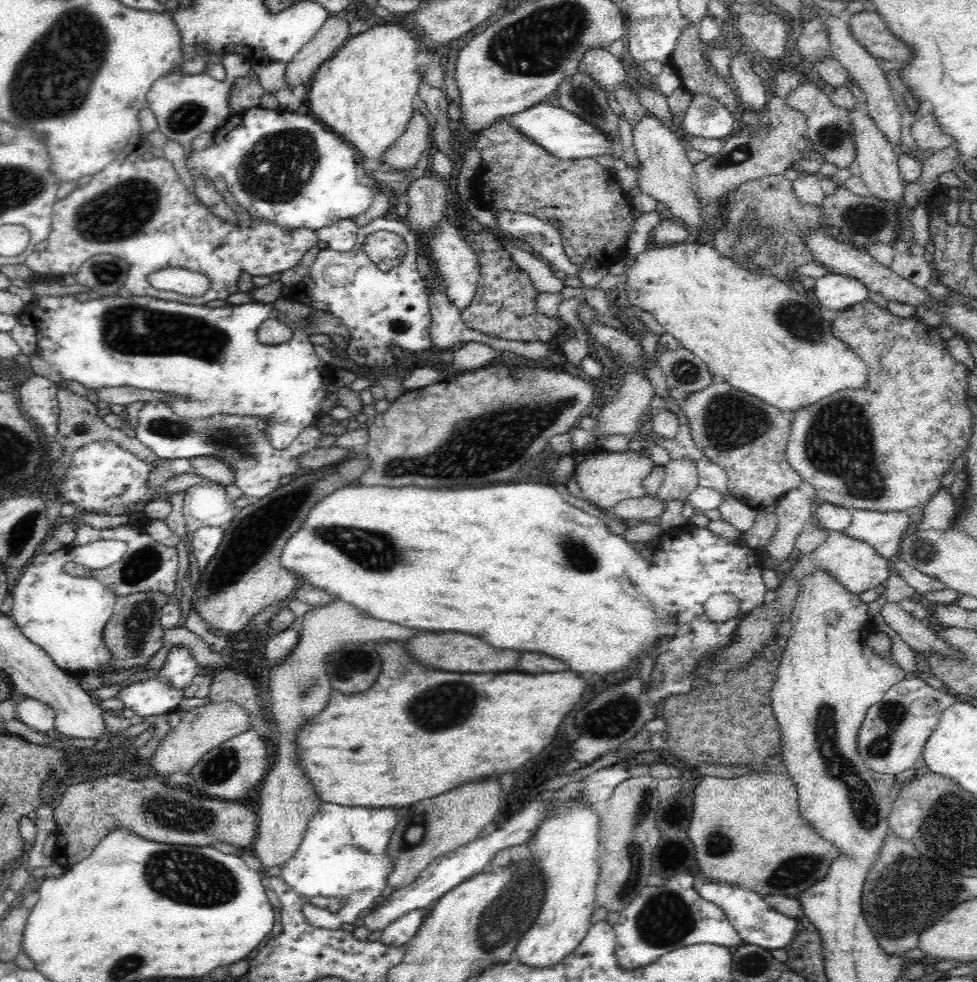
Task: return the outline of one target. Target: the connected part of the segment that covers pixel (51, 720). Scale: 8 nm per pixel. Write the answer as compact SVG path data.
M27 698L16 707L16 719L38 733L53 734L55 731L55 713L42 702Z

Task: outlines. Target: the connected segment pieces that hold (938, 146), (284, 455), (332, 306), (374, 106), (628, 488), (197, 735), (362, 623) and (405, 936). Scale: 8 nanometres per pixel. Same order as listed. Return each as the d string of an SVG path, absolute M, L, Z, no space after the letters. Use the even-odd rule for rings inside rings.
M932 113L914 120L910 128L918 152L931 153L932 155L952 145L952 139L940 131Z
M164 401L145 403L137 415L137 420L138 425L133 429L134 437L152 450L158 458L176 460L196 458L204 454L217 456L218 460L231 464L236 473L234 483L252 500L264 498L278 488L278 478L293 477L306 471L296 463L296 458L318 447L320 438L324 436L314 422L307 426L288 448L283 451L276 450L264 435L264 421L256 417L216 415L207 419L185 419L174 414Z
M383 217L372 220L368 226L359 228L355 248L350 252L338 253L328 247L320 249L308 275L293 285L287 295L294 302L323 310L342 320L352 337L348 341L345 358L355 364L394 370L397 361L388 346L394 344L402 350L432 349L429 293L426 282L417 270L417 239L410 230L404 222L398 220L386 220ZM379 231L398 234L407 244L404 260L388 274L381 273L376 263L364 253L364 243L368 236ZM329 265L354 266L354 272L346 272L346 278L331 278L328 275ZM360 350L366 350L366 353L361 354Z
M385 23L376 24L369 28L368 31L350 36L328 60L324 61L324 64L320 65L320 68L318 68L312 77L312 84L310 84L308 96L305 99L307 112L312 113L312 116L316 118L316 121L322 123L324 126L328 126L332 132L340 134L340 136L342 136L342 138L348 143L348 145L352 146L352 148L356 148L356 150L362 154L364 162L378 162L380 166L382 166L381 169L388 169L383 162L383 154L388 150L388 148L390 148L390 146L392 146L392 144L394 144L394 141L397 138L400 138L408 121L412 118L413 100L418 92L418 84L420 84L420 73L418 73L418 69L416 69L418 66L416 65L414 58L416 58L416 54L418 54L421 49L423 48L418 48L418 45L416 45L416 39L414 39L414 36L412 36L410 32L406 32L404 28L396 25L386 25Z
M608 451L584 460L576 468L576 482L586 500L590 500L598 509L610 513L613 506L623 500L647 496L642 480L652 471L655 464L649 457L639 456L634 451L618 453Z
M220 702L207 704L199 708L192 708L181 713L181 719L176 728L170 729L156 748L153 756L148 760L152 770L164 778L180 772L191 774L191 770L200 762L200 759L210 750L221 746L222 743L238 734L244 733L251 726L251 719L247 713L234 702Z
M335 598L324 606L316 606L302 616L301 629L298 630L298 642L292 646L292 651L286 658L269 669L269 694L272 699L270 716L278 727L277 757L268 774L263 777L259 785L260 812L258 812L257 837L250 850L258 856L261 867L281 866L298 850L308 823L318 808L324 804L318 794L314 792L315 786L300 768L296 758L296 740L300 729L316 715L322 714L328 708L332 698L332 682L328 676L328 664L334 654L344 646L352 644L366 644L378 640L408 640L416 634L416 630L398 626L392 622L380 622L376 618L362 618L364 612L356 606Z
M430 907L413 910L402 918L398 918L382 931L380 941L386 946L402 948L416 934L420 922L428 914L428 910L430 910Z

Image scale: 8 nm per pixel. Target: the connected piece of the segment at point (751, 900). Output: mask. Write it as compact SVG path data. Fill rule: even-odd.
M706 882L700 889L699 895L708 902L720 907L731 925L738 931L744 944L756 945L766 950L782 949L790 944L797 935L800 924L797 918L790 918L762 900L758 894L724 883Z

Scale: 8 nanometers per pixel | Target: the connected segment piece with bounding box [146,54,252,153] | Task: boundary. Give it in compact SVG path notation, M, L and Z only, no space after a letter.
M234 54L232 60L224 58L223 65L226 70L226 78L216 81L206 73L184 74L174 72L163 76L154 82L146 95L147 106L155 114L159 129L170 141L180 143L187 153L190 142L202 132L215 133L218 128L224 126L232 116L228 99L232 85L237 78L246 76L251 71L252 61L246 57Z

